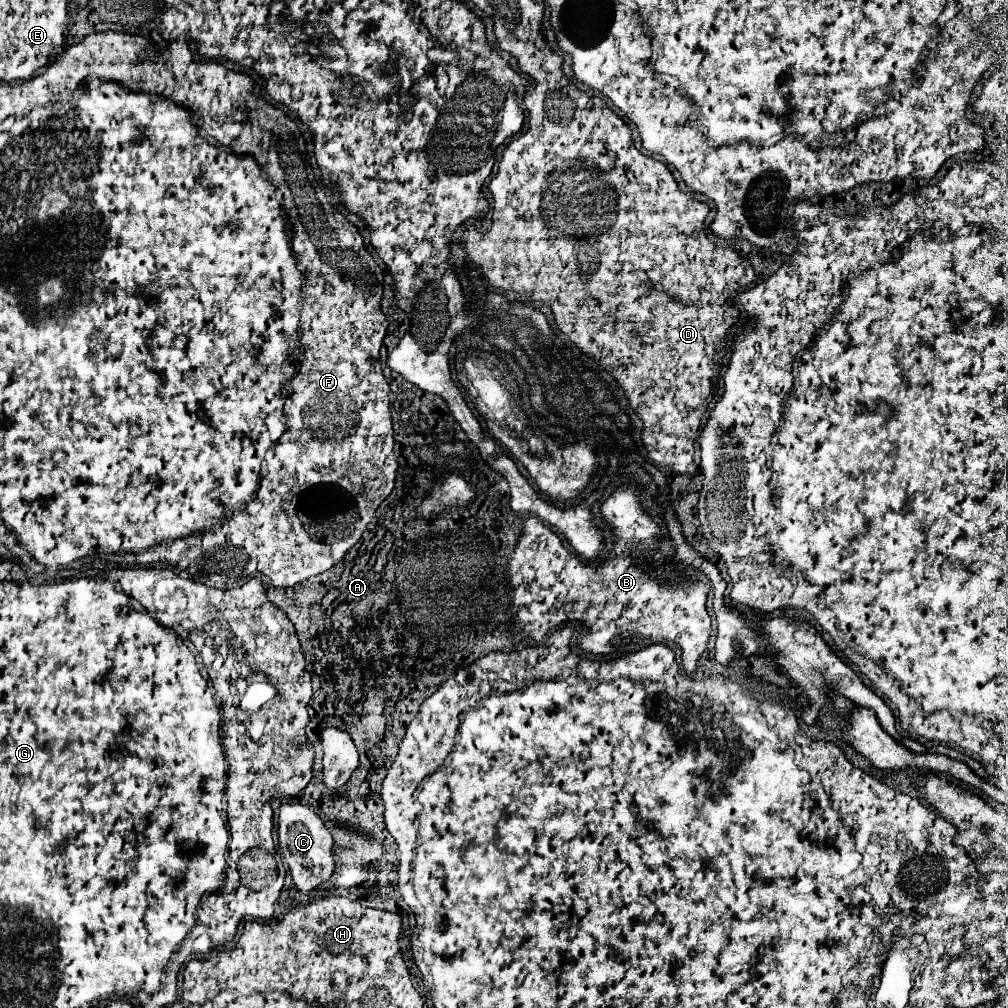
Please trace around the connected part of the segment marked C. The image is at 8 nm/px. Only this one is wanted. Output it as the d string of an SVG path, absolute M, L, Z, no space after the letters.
M286 802L280 806L280 824L278 824L278 836L280 836L280 850L284 860L288 862L294 888L300 894L310 894L318 886L322 886L332 874L334 874L334 858L332 858L332 834L326 830L320 816L310 810L308 806L302 806L298 802Z

